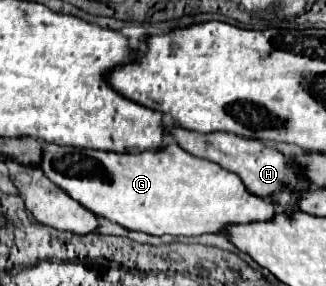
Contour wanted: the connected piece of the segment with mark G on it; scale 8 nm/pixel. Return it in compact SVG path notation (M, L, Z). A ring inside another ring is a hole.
M175 142L165 150L141 154L45 144L41 168L51 182L93 214L153 236L225 234L231 224L267 222L275 216L275 204L251 194L237 174L181 150Z

